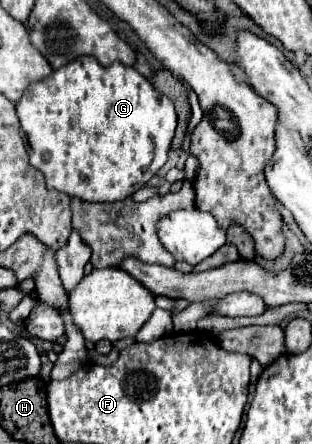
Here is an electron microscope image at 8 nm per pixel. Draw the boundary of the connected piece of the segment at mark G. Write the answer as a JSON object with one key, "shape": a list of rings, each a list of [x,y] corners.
{"shape":[[[82,56],[54,70],[50,78],[30,84],[16,104],[16,112],[21,135],[28,144],[30,164],[44,174],[46,186],[84,202],[118,202],[144,188],[166,164],[176,130],[176,112],[168,96],[156,92],[136,68],[122,64],[104,68],[92,56]]]}

